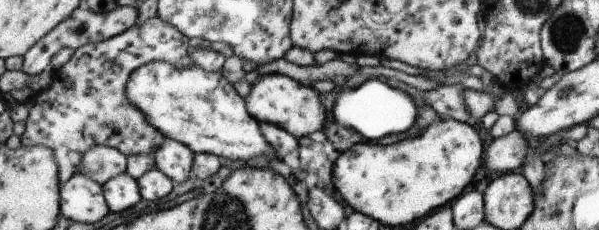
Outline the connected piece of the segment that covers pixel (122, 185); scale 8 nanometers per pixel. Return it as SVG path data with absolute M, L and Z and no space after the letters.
M126 173L109 179L101 189L109 212L124 212L141 199L137 182Z

